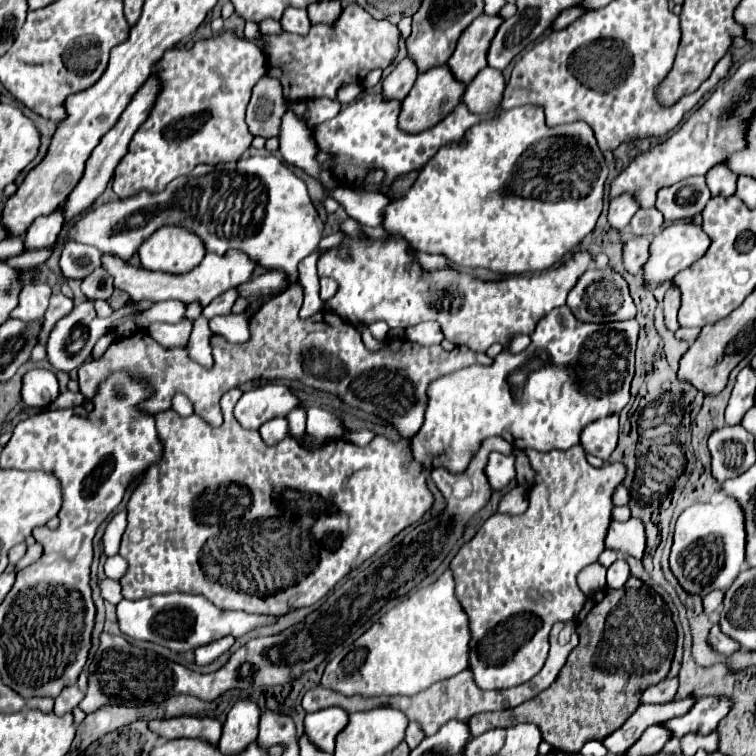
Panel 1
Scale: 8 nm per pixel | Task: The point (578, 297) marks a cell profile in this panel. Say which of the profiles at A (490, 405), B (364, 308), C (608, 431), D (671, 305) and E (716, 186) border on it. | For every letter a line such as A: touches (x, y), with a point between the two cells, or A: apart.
A: touches (594, 321)
B: touches (575, 283)
C: apart
D: apart
E: apart

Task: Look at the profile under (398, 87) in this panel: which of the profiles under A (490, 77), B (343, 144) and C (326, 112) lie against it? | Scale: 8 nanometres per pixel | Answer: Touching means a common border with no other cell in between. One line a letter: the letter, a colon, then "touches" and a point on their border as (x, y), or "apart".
A: apart
B: touches (386, 99)
C: apart

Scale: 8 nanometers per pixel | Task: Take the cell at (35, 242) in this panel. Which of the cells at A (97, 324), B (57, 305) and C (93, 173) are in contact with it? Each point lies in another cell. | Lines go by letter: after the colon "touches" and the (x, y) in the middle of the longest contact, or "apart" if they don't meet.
A: apart
B: apart
C: touches (62, 216)

